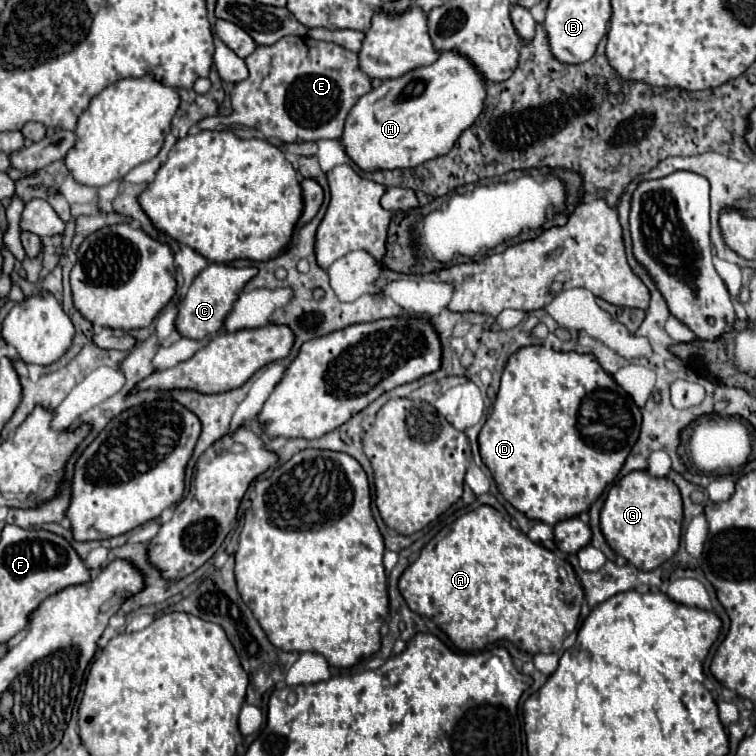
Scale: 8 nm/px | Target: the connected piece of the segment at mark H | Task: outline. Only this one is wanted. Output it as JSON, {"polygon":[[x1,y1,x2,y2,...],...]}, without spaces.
{"polygon":[[446,50,434,64,400,78,382,80,350,110,342,134,346,154,366,172,414,168,446,154,484,110,486,78,458,50]]}

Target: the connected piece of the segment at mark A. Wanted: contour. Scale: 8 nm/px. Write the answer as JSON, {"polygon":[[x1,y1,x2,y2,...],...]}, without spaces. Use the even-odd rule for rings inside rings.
{"polygon":[[480,506,480,508,476,508,476,510,472,510,472,512,464,514,464,516,460,516,458,520,454,520,450,526,442,528,442,530,422,548,420,558,418,558,414,564,410,564,410,566,404,570,404,574,400,576,400,592,402,592,406,604,410,606,412,612,422,614,422,616,434,620,434,622,448,634,448,638,450,638,460,650,470,652,470,650,480,650,480,648,484,648,486,644,496,642,496,640,510,640,514,646,518,646,518,648,524,650,524,652,530,652,530,654,546,652,546,654,548,654,548,652,560,652,560,650,562,650,562,644,564,644,566,636,572,634,574,628,576,628,576,624,578,624,580,606,582,606,582,600,584,600,584,590,582,590,580,582,576,580,574,568,568,568,568,570,566,570,566,580,564,580,564,578,560,576,560,566,562,566,562,562,558,562,558,556,556,556,554,552,550,552,548,548,532,542,526,534,522,534,522,532,516,530,516,528,512,528,512,524,510,524,506,518,502,518,498,510,494,510,492,506]]}

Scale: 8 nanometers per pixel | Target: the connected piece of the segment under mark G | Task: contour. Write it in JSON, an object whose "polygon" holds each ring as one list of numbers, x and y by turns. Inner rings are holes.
{"polygon":[[646,470,630,472,610,486,600,512,600,528,610,548,640,570,654,570,670,560,680,546,682,496,670,478,650,476]]}

